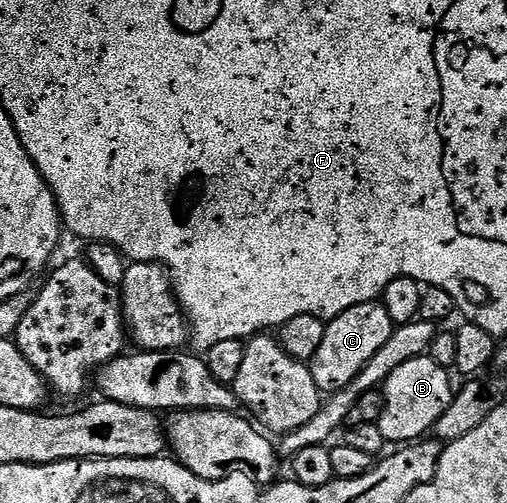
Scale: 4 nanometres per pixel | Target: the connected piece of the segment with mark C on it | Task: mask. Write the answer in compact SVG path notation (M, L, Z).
M381 301L356 304L356 308L348 308L348 312L329 319L324 340L320 343L316 356L312 356L308 363L312 380L316 380L316 388L326 396L339 394L344 388L348 388L348 384L352 384L352 380L356 380L359 372L366 367L368 360L372 360L372 356L376 356L376 352L384 348L394 327L392 316L388 316L388 308Z

